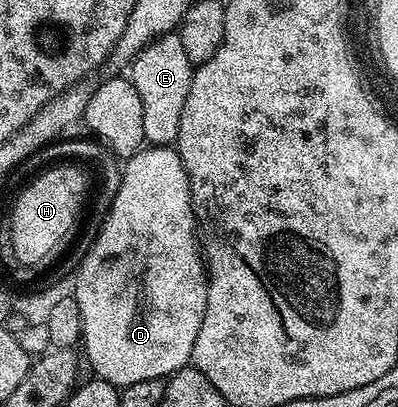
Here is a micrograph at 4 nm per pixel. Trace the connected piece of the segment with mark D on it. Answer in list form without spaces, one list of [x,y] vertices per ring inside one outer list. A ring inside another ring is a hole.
[[[166,145],[145,147],[123,162],[120,186],[89,253],[74,274],[74,281],[76,281],[74,296],[78,303],[78,311],[82,311],[82,331],[84,332],[82,353],[84,349],[93,371],[96,372],[93,374],[99,380],[109,381],[114,386],[123,387],[130,383],[138,383],[141,379],[167,379],[191,362],[194,339],[198,339],[198,327],[202,327],[202,315],[206,311],[208,275],[206,261],[202,256],[202,245],[198,240],[196,213],[192,210],[192,192],[186,175],[186,167],[175,148]]]

